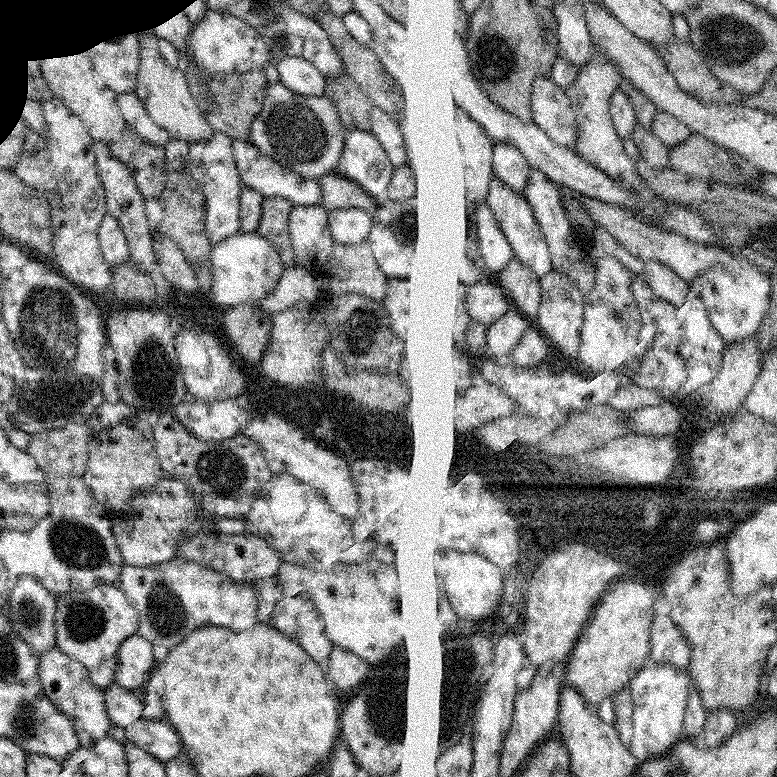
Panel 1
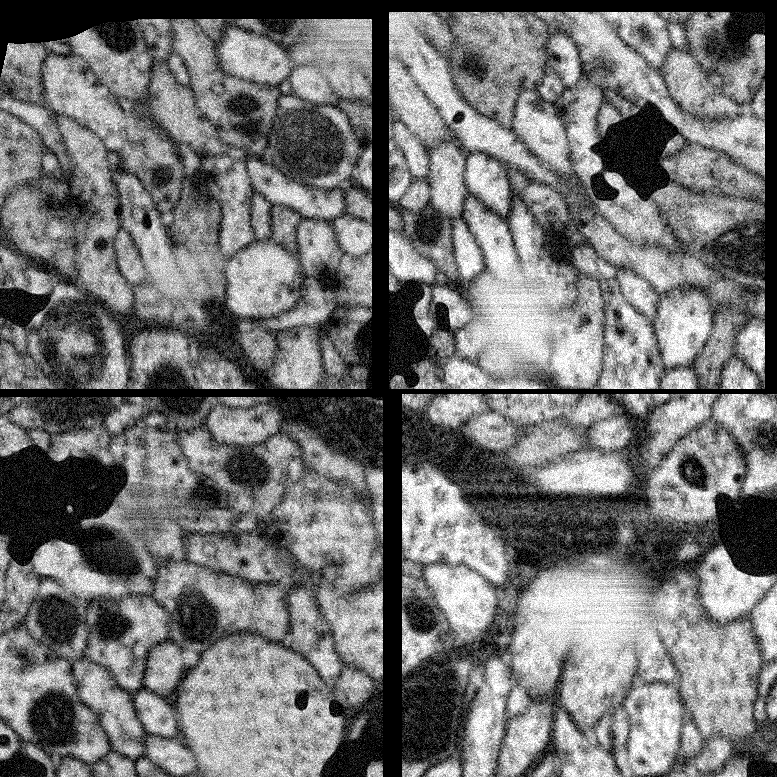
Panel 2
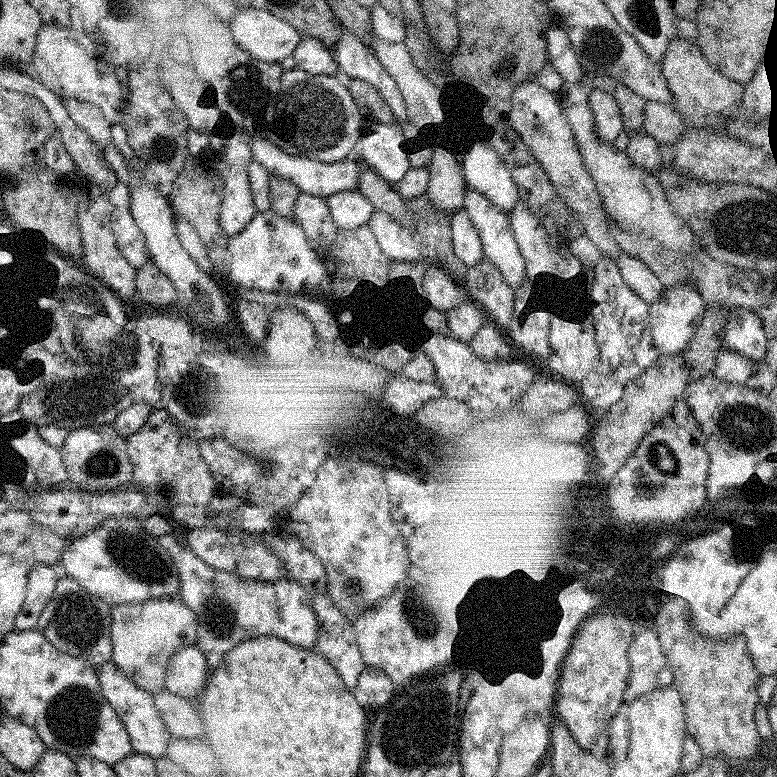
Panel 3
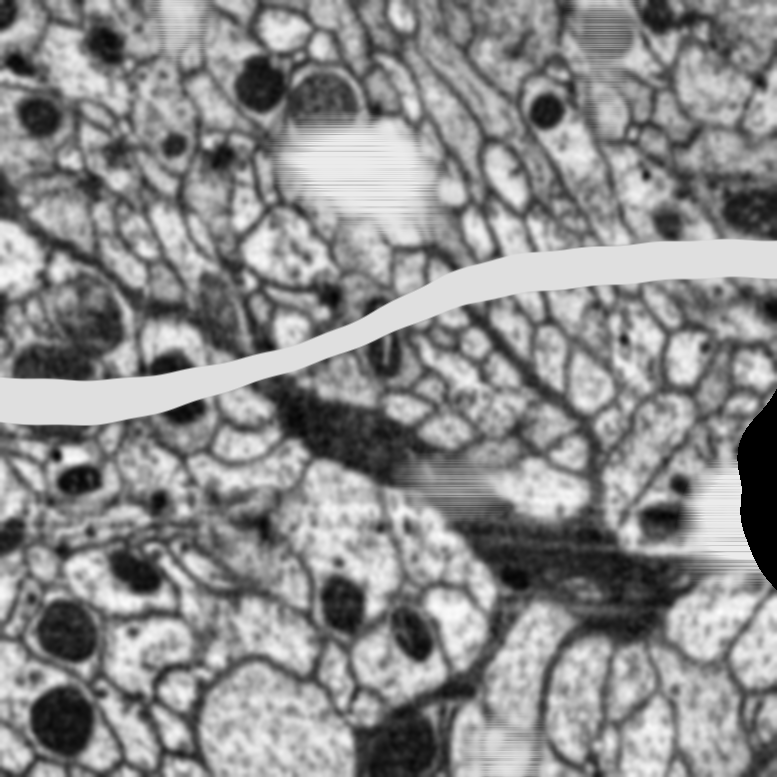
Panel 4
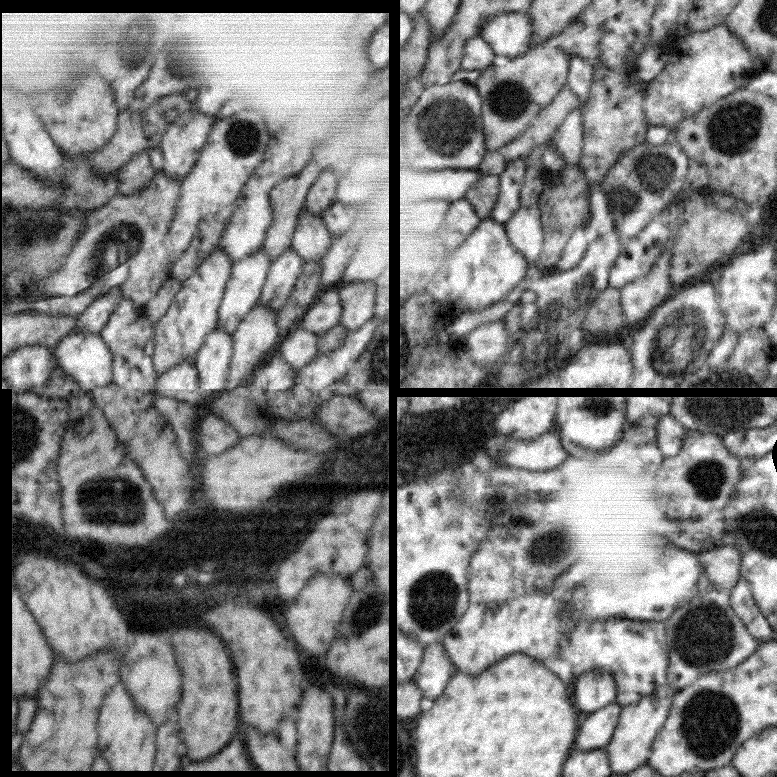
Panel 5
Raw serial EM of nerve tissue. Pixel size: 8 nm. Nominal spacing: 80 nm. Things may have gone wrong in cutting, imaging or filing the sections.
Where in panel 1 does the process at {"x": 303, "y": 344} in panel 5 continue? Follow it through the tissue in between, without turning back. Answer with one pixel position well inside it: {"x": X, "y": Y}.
{"x": 503, "y": 336}

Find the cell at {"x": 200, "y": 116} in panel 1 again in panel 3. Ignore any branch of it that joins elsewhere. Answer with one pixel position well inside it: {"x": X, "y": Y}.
{"x": 183, "y": 84}

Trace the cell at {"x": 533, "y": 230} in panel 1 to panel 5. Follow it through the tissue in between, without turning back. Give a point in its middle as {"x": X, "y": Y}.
{"x": 246, "y": 278}

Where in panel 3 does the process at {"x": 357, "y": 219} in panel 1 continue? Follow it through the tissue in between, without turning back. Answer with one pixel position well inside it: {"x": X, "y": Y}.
{"x": 349, "y": 210}

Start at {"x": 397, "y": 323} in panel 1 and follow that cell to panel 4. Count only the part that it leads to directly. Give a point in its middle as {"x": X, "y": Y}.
{"x": 410, "y": 265}

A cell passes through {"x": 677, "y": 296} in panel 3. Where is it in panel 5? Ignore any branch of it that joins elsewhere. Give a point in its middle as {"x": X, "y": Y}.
{"x": 83, "y": 356}

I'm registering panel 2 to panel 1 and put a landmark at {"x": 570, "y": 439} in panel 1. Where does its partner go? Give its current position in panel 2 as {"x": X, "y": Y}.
{"x": 552, "y": 450}

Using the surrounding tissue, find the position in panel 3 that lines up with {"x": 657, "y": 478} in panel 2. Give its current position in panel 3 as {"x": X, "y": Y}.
{"x": 630, "y": 466}

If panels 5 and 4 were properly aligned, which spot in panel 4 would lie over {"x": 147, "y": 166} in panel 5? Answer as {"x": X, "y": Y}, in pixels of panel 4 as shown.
{"x": 643, "y": 143}

